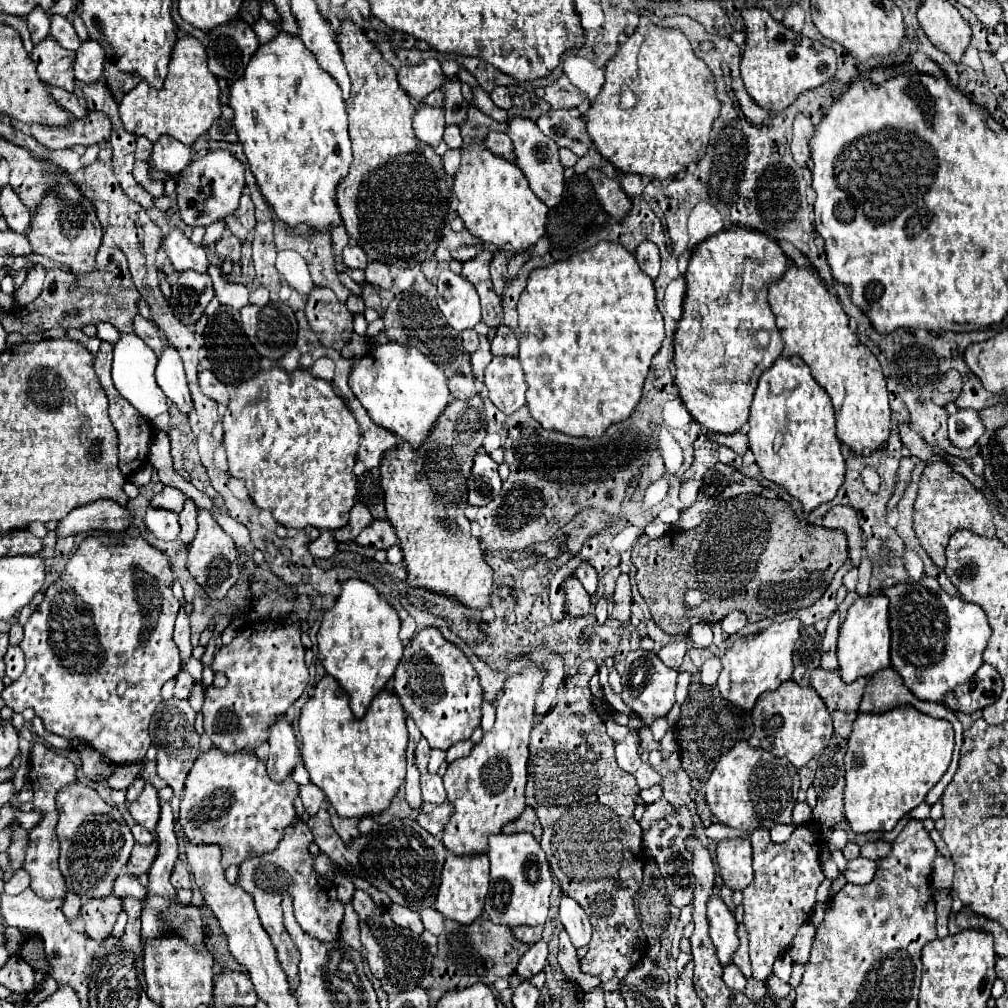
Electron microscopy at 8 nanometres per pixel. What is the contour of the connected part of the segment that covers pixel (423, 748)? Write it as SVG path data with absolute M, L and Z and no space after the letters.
M422 737L418 747L416 747L416 767L420 769L420 773L426 773L426 765L430 759L430 745L426 743L426 739Z

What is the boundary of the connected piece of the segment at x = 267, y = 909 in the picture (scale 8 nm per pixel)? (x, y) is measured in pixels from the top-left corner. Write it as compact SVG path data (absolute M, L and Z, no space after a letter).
M298 823L294 827L288 827L284 831L284 837L280 839L278 847L272 853L250 857L240 865L240 875L238 875L238 885L254 897L258 917L262 921L262 927L270 935L278 961L288 977L290 989L298 985L298 963L300 963L300 953L294 947L290 935L286 933L284 921L282 921L282 897L292 895L294 899L294 917L300 923L300 927L322 941L334 941L338 939L340 931L340 921L344 915L344 907L336 897L336 887L332 881L322 879L316 875L312 867L312 859L308 853L308 845L312 843L312 833L306 823Z

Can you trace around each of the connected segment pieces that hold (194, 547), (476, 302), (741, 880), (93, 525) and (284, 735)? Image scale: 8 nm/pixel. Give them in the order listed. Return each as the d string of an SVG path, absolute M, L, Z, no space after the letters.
M202 509L198 515L198 533L188 547L188 571L202 585L210 599L224 599L226 591L240 577L238 571L238 549L226 531L218 525L208 509Z
M448 267L438 277L438 307L448 319L448 325L456 331L472 329L480 321L480 299L472 283Z
M726 839L716 847L716 861L724 885L744 889L752 883L752 847L748 839Z
M98 499L94 503L72 509L54 529L56 537L76 535L88 529L100 531L124 531L130 525L130 515L124 507L110 499Z
M286 715L274 721L274 729L270 729L268 743L270 743L270 757L266 767L268 767L270 779L284 781L300 761L294 729Z

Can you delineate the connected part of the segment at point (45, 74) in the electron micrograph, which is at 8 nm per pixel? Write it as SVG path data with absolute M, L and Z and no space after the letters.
M46 37L42 39L42 43L34 45L30 57L36 63L38 77L44 83L62 87L66 91L74 89L74 51L66 51L60 43L56 43L56 39Z

